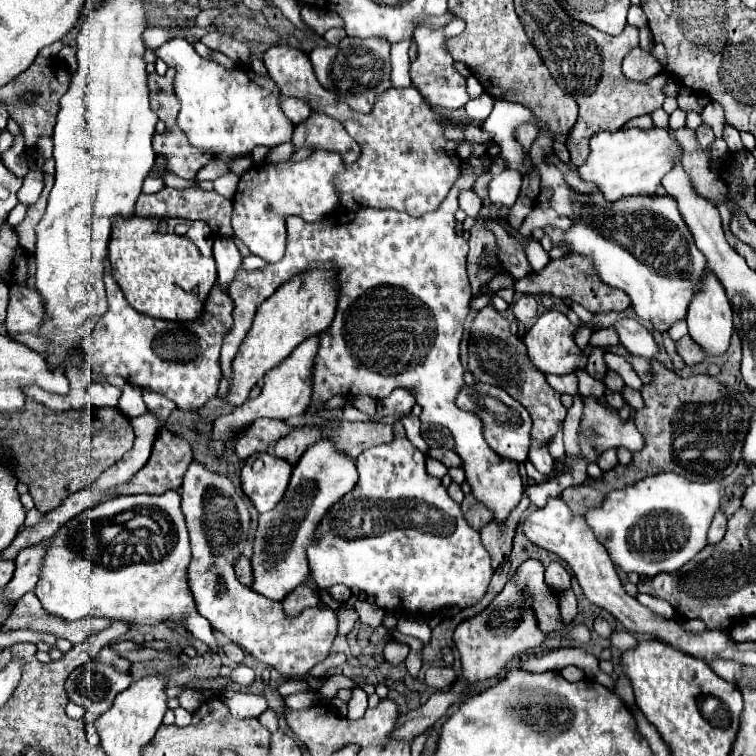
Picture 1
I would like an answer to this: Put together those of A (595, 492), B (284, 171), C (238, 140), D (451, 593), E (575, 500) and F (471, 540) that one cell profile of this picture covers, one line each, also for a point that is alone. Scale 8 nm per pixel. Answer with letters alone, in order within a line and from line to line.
A E
B
C
D F

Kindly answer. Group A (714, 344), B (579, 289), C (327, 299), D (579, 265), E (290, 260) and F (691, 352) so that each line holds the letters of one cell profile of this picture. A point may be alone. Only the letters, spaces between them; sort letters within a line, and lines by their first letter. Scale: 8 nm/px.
A
B D
C
E
F

